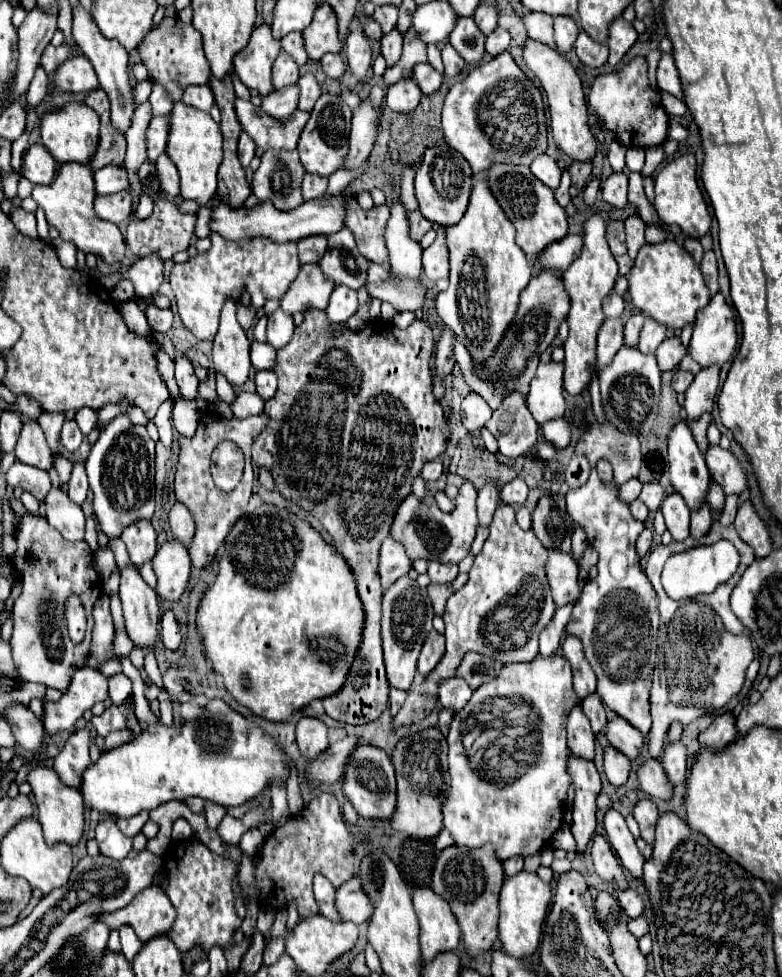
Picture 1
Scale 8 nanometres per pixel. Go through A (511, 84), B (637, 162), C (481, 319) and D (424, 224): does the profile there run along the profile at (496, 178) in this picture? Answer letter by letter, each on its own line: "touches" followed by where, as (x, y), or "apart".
A: touches (507, 163)
B: apart
C: touches (507, 217)
D: apart

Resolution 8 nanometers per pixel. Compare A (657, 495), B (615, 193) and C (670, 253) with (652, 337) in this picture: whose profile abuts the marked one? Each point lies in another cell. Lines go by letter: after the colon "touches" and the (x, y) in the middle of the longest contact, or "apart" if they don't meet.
A: apart
B: apart
C: touches (656, 322)

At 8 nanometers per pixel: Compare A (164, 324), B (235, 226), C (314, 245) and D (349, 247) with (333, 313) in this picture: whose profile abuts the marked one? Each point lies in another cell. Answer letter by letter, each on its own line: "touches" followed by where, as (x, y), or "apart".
A: apart
B: apart
C: apart
D: touches (347, 286)

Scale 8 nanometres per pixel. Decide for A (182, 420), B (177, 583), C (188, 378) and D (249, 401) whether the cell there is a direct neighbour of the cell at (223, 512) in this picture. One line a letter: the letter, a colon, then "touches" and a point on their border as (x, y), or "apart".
A: touches (193, 432)
B: touches (190, 557)
C: apart
D: touches (248, 417)

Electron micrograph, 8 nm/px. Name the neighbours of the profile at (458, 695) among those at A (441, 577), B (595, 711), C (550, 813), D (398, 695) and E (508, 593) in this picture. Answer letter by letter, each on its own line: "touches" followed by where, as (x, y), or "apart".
A: apart
B: apart
C: touches (466, 703)
D: apart
E: touches (438, 683)

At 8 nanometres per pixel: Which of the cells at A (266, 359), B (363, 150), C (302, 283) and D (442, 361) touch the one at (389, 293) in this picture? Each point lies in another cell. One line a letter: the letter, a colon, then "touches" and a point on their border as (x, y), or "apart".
A: apart
B: apart
C: apart
D: apart

